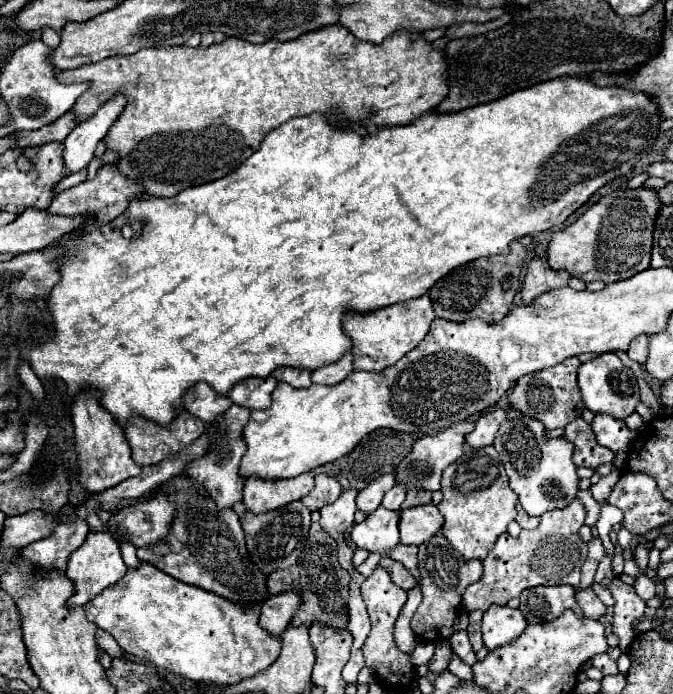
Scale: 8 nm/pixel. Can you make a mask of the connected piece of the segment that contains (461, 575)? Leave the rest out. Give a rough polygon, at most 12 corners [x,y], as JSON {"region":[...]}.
{"region":[[442,533],[418,547],[422,603],[412,631],[452,635],[462,595],[482,577]]}

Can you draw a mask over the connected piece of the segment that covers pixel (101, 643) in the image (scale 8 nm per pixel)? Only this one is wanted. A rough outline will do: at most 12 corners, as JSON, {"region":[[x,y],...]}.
{"region":[[98,631],[98,647],[110,657],[122,657],[120,645],[110,633]]}

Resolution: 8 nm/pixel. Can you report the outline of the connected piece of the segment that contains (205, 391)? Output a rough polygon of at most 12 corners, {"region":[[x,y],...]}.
{"region":[[196,383],[184,397],[194,417],[210,423],[232,405],[208,383]]}

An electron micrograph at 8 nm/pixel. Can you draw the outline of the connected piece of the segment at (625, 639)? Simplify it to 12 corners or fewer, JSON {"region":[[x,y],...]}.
{"region":[[618,577],[610,583],[616,599],[612,631],[626,653],[632,623],[644,615],[644,601]]}

